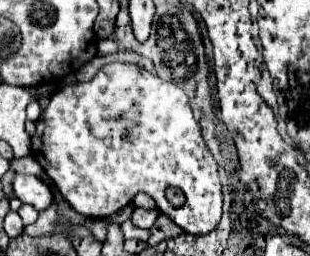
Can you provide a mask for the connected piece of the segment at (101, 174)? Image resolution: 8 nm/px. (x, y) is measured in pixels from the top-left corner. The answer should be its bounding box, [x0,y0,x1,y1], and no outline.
[31,63,223,235]

